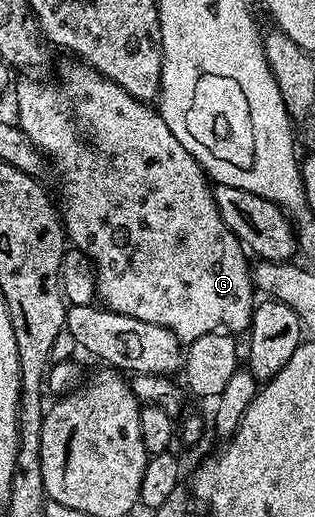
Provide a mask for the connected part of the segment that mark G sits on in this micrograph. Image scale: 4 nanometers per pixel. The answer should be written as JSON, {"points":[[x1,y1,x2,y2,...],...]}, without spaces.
{"points":[[76,59,70,60,70,65,65,65,57,73,57,85,44,85,41,79,21,79,17,85,17,117,16,124,21,126,21,130,27,135,27,139,46,158,53,160,53,165,57,168,57,173,65,182,61,185,61,201,59,197,59,216,62,225,65,227,65,236,71,242,72,248,89,258,94,270,97,283,96,296,99,301,106,305,109,313,119,315,131,315,131,319,143,319,143,323,155,323,167,331,171,331,177,336,177,340,188,343,199,339,208,333,224,331,230,335,244,334,248,330,255,300,255,286,251,272,251,261,247,256,247,250,235,234,223,223,223,219,217,210,217,204,213,198,214,186,210,178,201,175,197,181,197,189,189,185,185,189,185,176,188,173,202,172,199,162,197,162,171,135,167,123,162,119,160,112,152,104,135,99,119,83,107,79,103,74,96,73,90,65,86,65]]}

